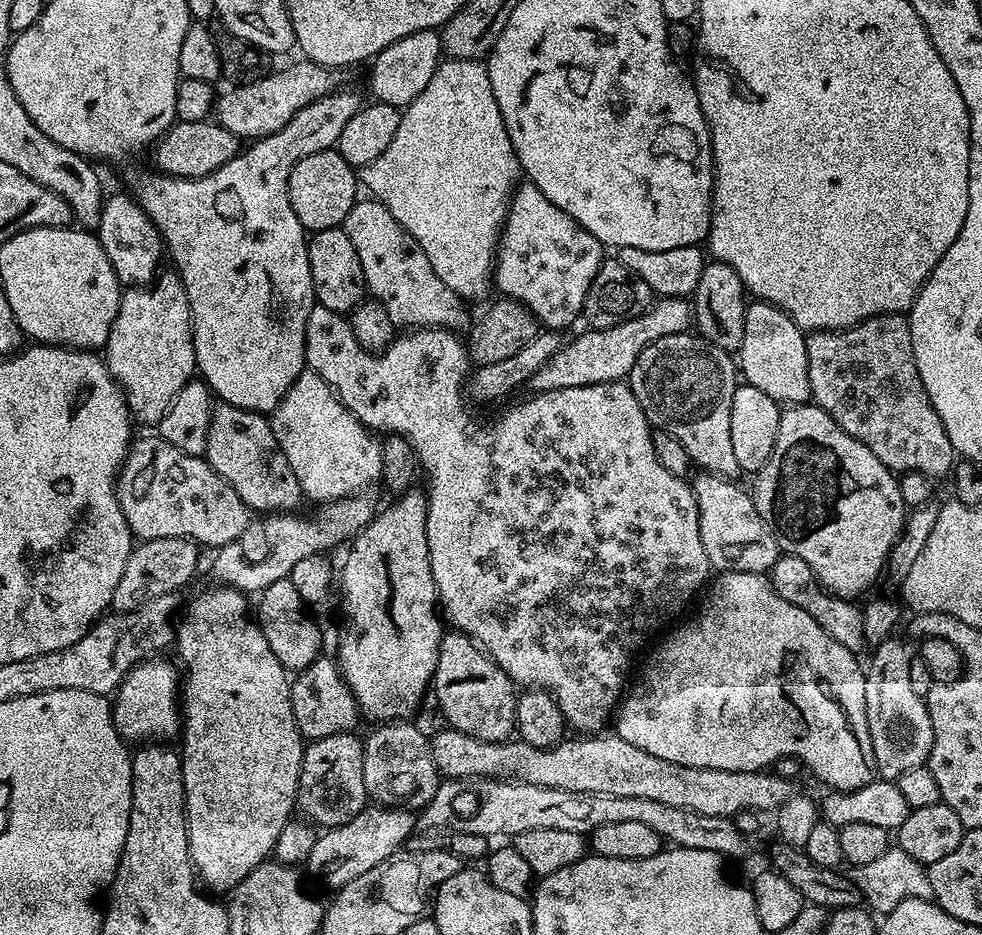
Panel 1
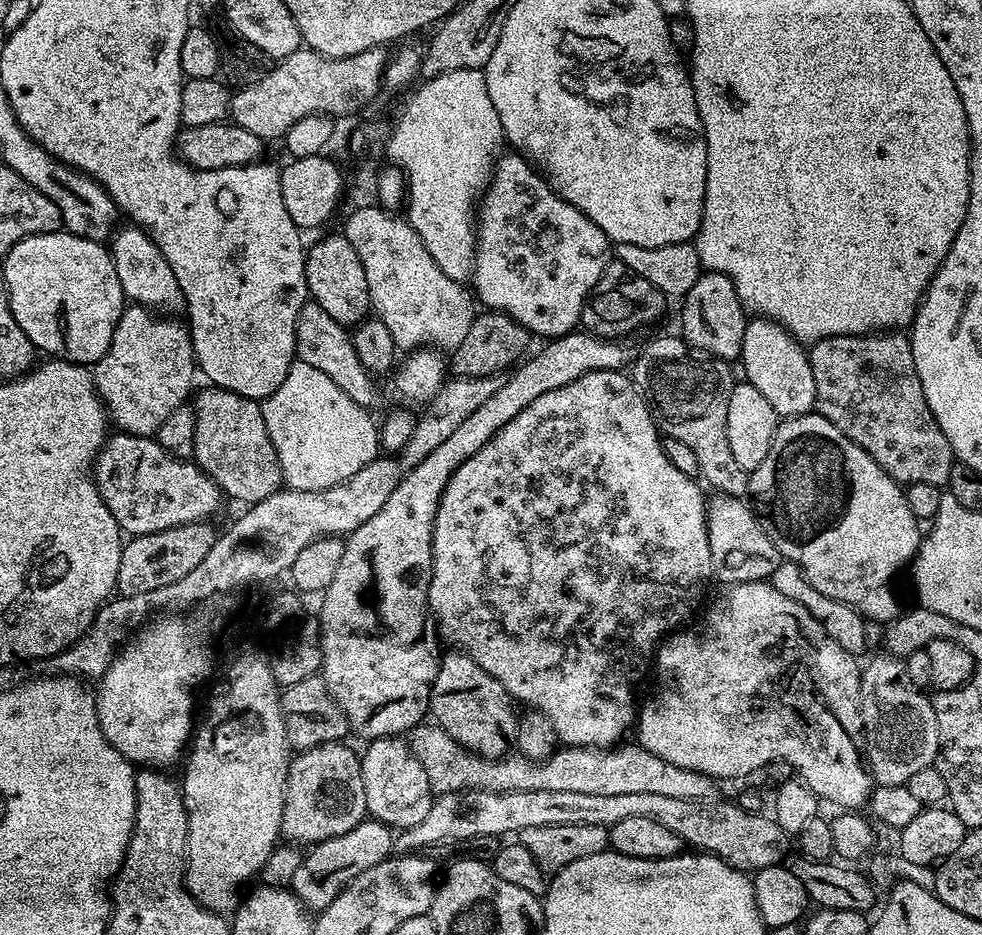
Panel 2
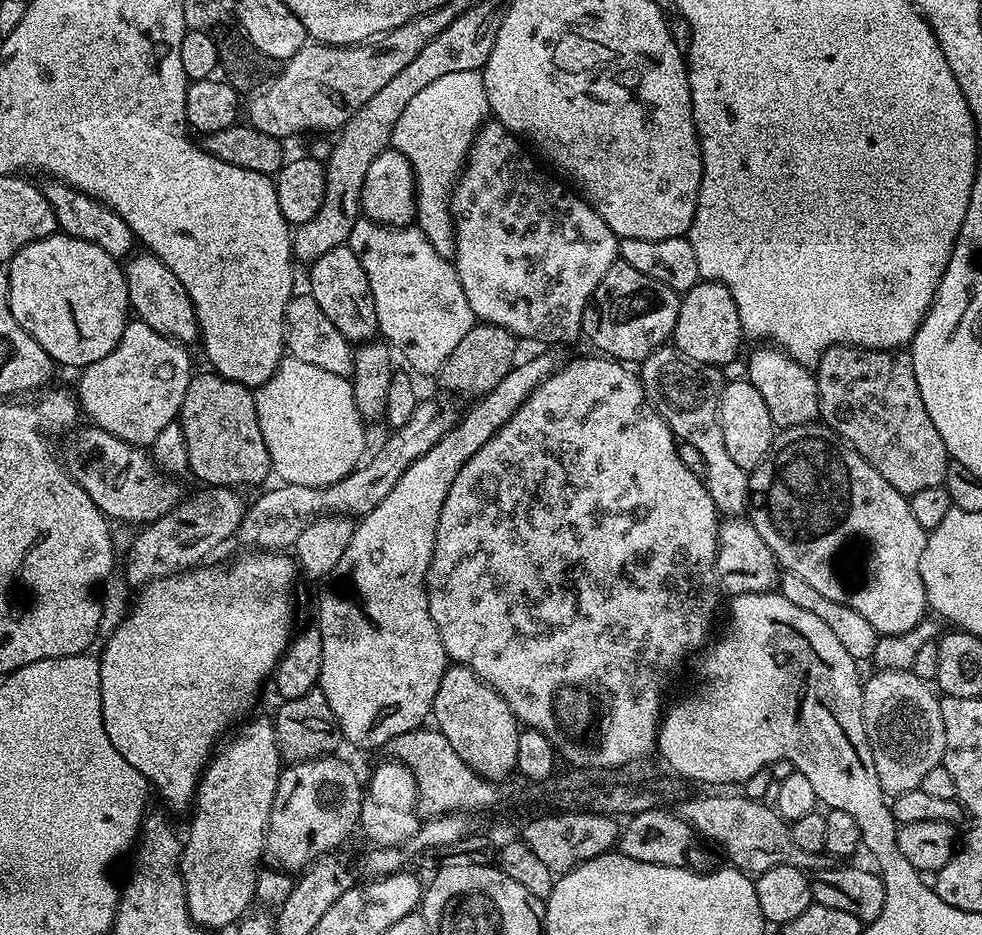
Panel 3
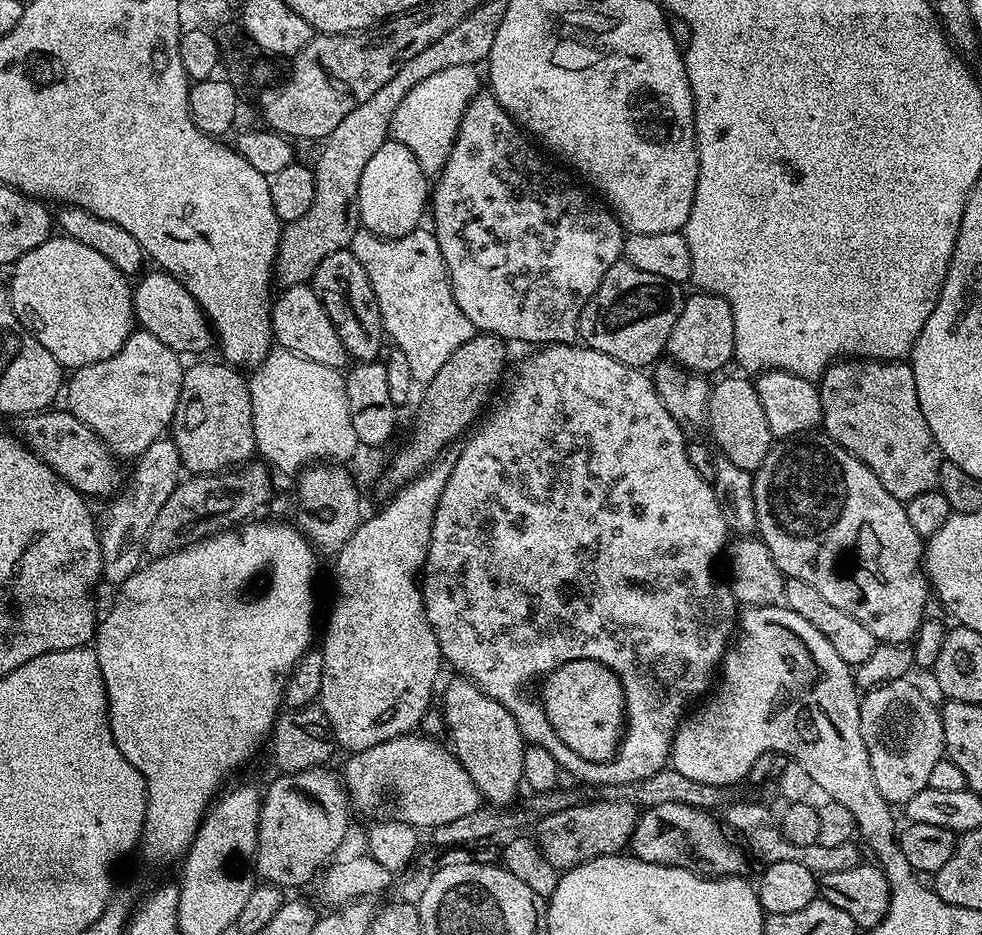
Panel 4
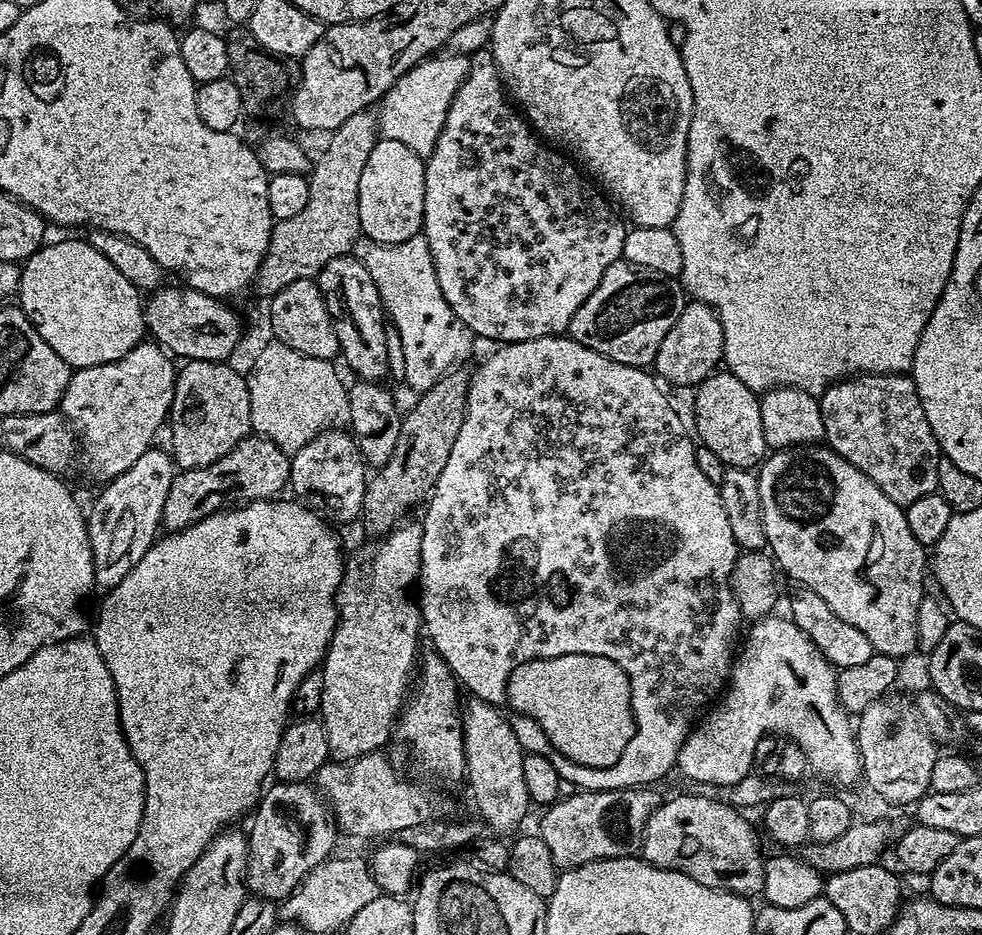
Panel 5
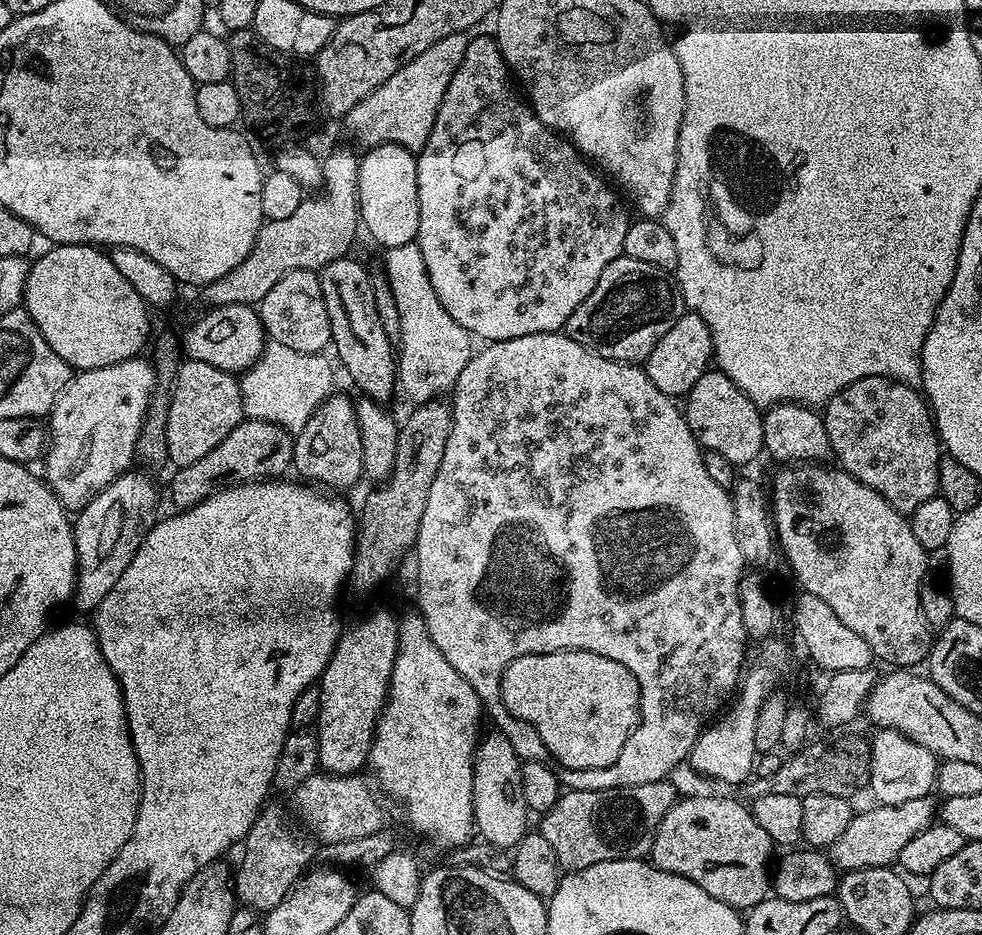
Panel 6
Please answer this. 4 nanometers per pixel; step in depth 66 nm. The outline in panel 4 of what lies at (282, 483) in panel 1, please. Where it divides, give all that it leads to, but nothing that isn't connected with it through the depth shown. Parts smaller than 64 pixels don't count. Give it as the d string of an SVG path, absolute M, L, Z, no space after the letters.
M188 364L184 369L178 406L170 425L170 439L178 446L180 463L188 474L211 474L225 471L229 466L240 466L253 459L257 451L254 418L251 414L248 380L231 364Z

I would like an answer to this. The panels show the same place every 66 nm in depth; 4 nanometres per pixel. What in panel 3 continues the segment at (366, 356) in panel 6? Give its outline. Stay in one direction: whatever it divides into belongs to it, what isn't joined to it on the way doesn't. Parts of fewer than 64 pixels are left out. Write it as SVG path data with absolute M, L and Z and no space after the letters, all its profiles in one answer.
M335 248L322 254L307 269L307 291L322 306L322 314L334 322L334 326L353 345L363 344L377 339L380 327L378 314L374 310L374 294L370 294L370 282L366 278L366 270L362 270L362 262L349 248Z

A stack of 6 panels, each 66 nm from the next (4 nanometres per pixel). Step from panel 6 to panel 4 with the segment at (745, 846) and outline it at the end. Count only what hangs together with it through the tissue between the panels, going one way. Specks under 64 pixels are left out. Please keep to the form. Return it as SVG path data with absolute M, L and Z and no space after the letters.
M666 802L666 806L643 809L636 818L631 855L642 862L684 868L687 872L709 878L740 876L746 861L745 853L741 845L725 831L721 821L717 817L716 821L712 816L715 815L711 811L678 802Z

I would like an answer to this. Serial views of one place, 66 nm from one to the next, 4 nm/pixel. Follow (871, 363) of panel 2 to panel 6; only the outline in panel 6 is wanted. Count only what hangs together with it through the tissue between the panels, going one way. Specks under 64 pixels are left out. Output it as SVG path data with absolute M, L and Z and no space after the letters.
M867 376L834 394L834 398L823 405L822 415L826 438L830 438L831 455L840 459L837 460L839 467L858 482L870 486L870 490L882 494L894 510L910 514L918 510L922 502L938 495L942 445L929 405L913 385L903 384L890 376Z

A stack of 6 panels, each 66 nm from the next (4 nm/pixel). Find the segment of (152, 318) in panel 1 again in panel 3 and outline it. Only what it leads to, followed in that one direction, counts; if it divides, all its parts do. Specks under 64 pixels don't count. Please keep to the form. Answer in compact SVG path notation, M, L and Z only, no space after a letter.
M129 319L116 349L106 354L106 358L98 358L98 362L88 365L79 373L80 381L77 382L76 388L74 387L74 392L83 415L85 412L95 427L106 430L126 442L150 446L154 438L158 438L158 433L173 424L180 415L182 398L186 398L186 390L194 375L188 352L189 349L185 345L158 334L158 330L150 330L146 322Z

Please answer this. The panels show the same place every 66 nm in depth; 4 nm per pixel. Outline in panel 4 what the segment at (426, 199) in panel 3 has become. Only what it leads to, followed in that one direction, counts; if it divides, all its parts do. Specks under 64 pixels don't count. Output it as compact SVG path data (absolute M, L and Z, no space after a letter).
M449 66L446 70L438 70L438 74L422 78L422 82L418 82L402 102L398 102L398 110L394 110L394 118L390 122L391 139L414 150L418 166L422 166L429 178L439 176L443 170L468 103L481 91L482 76L476 72L479 71L473 66Z

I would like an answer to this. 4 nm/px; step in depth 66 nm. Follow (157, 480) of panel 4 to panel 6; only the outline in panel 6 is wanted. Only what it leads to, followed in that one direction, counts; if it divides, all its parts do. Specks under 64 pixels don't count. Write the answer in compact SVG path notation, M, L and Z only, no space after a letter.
M137 470L123 472L114 482L110 482L100 491L93 500L88 501L83 508L79 509L75 517L72 533L76 543L76 590L74 593L74 605L80 612L95 613L102 598L110 594L110 589L114 587L114 582L122 578L122 573L126 571L126 566L130 566L130 558L138 554L138 546L146 538L146 534L154 527L158 519L156 513L156 488L152 485L152 480L148 476L143 476Z

